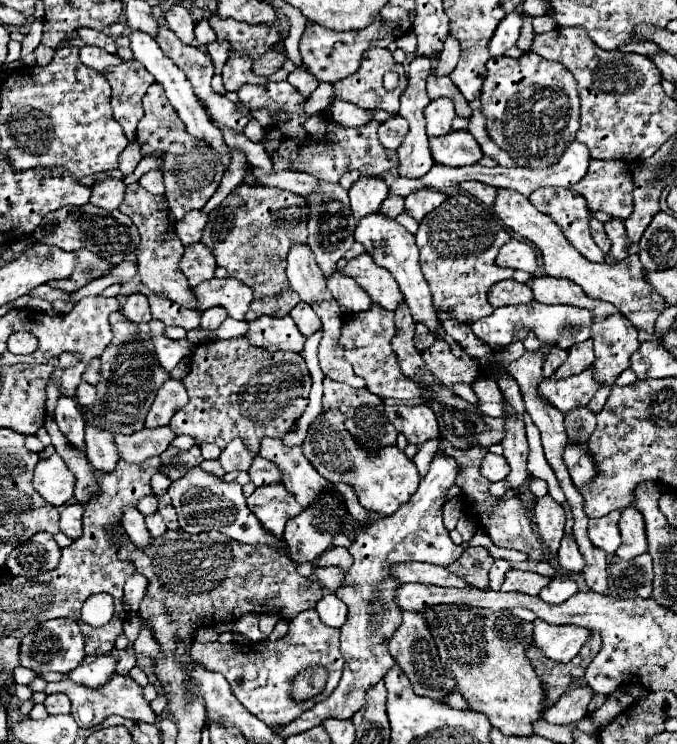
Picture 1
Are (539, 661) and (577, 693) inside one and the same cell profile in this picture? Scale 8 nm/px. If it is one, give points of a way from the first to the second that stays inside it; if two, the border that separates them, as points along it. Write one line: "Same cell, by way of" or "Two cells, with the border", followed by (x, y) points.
Two cells, with the border (546, 708), (552, 707), (556, 703), (556, 700), (558, 700), (558, 698), (562, 696), (563, 693), (565, 693), (566, 688), (573, 681), (585, 683)

